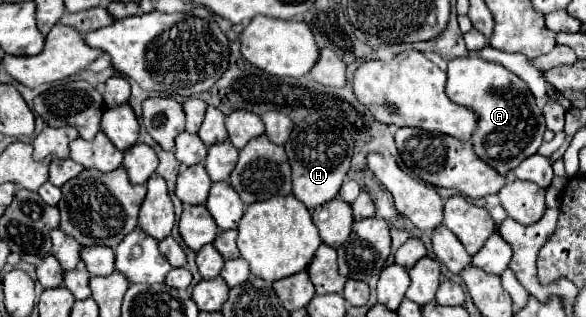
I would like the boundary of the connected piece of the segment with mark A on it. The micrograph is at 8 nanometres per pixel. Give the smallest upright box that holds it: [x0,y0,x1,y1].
[445,56,545,174]

